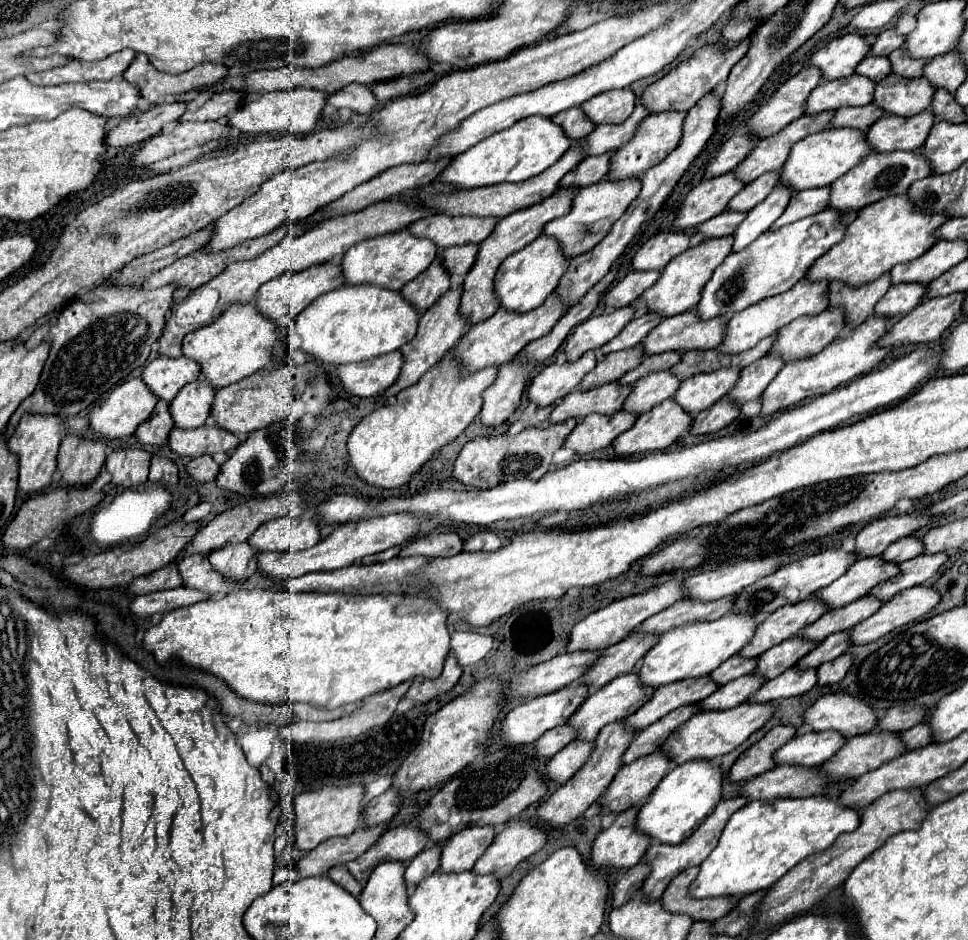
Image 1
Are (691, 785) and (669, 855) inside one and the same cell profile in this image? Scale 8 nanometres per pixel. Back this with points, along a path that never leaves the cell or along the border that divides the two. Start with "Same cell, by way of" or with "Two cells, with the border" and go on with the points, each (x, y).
Two cells, with the border (654, 842), (669, 845), (685, 842), (696, 831), (696, 828), (714, 812), (716, 806), (723, 799)

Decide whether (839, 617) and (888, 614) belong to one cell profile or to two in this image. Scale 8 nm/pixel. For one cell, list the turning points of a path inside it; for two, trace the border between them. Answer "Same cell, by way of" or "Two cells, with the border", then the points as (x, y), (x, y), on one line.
Two cells, with the border (851, 631), (854, 626), (875, 614), (880, 609), (880, 606), (884, 604), (884, 601)

